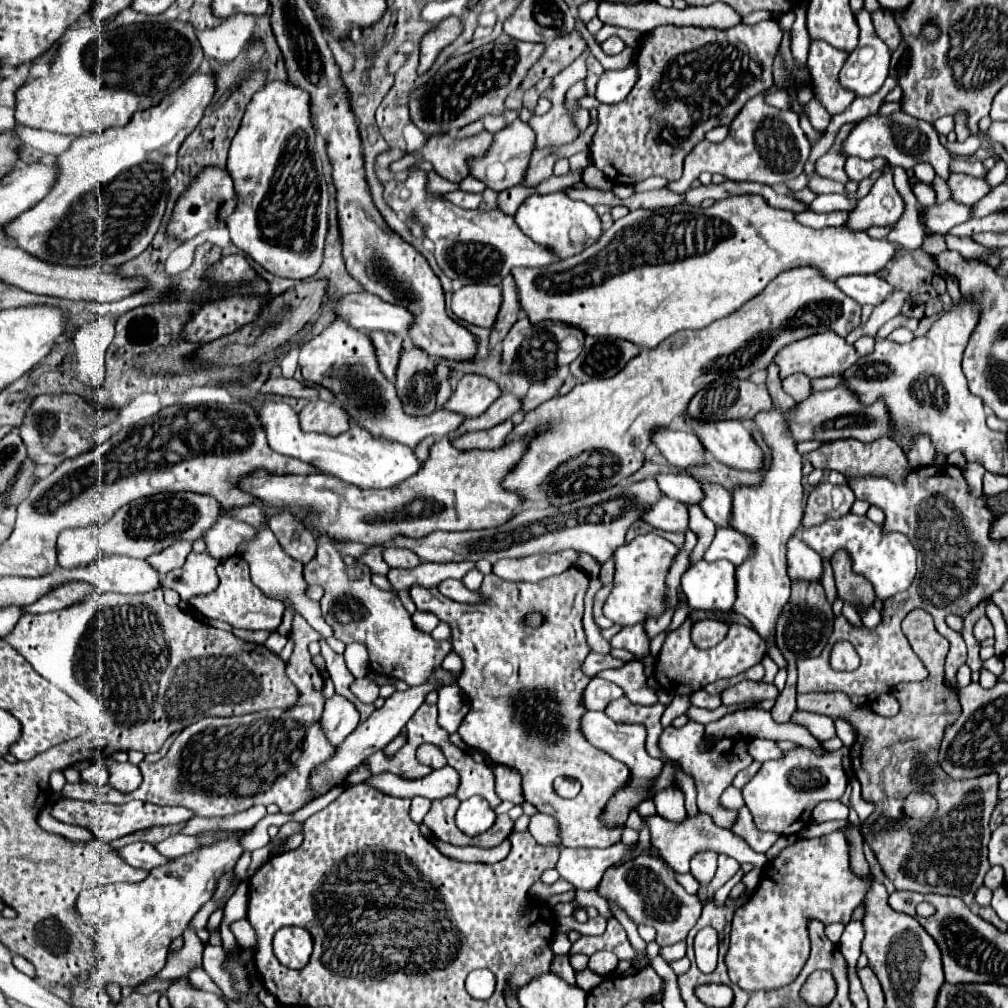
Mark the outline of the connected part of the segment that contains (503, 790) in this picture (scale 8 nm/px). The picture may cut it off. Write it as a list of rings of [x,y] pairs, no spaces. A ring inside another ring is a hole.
[[[493,765],[493,773],[495,773],[495,791],[497,791],[497,795],[501,799],[507,799],[507,801],[519,805],[523,801],[519,773],[511,767],[505,767],[505,765]]]

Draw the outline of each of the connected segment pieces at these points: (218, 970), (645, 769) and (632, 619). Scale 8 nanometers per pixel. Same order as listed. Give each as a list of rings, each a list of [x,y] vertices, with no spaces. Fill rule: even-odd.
[[[205,945],[205,951],[203,951],[203,969],[213,977],[213,981],[223,989],[223,993],[237,1001],[235,999],[235,991],[231,991],[231,979],[227,979],[227,973],[223,973],[223,947],[211,947],[211,945]]]
[[[587,711],[587,713],[581,717],[579,723],[581,723],[581,733],[583,733],[583,737],[585,737],[591,745],[595,745],[595,747],[607,751],[609,755],[613,755],[615,759],[623,761],[623,763],[629,767],[629,771],[631,771],[631,779],[629,779],[619,791],[615,791],[615,793],[609,797],[609,801],[605,803],[605,807],[603,807],[603,811],[601,811],[601,823],[603,823],[605,827],[609,827],[609,829],[623,827],[625,821],[627,821],[629,811],[631,811],[633,807],[637,807],[643,799],[649,797],[651,785],[653,785],[655,779],[661,775],[665,763],[663,763],[661,759],[651,757],[651,755],[645,751],[645,727],[643,727],[643,725],[619,725],[619,723],[611,721],[603,711]]]
[[[655,533],[637,535],[631,543],[625,543],[619,549],[615,549],[613,589],[603,605],[603,615],[611,619],[615,625],[627,627],[627,625],[637,625],[649,617],[659,617],[661,613],[665,613],[665,609],[669,607],[667,575],[677,553],[679,549],[671,541]]]

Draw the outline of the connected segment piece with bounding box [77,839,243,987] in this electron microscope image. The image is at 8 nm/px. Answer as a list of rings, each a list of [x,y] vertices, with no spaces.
[[[227,839],[227,841],[219,841],[211,847],[203,847],[191,855],[173,859],[171,865],[151,871],[143,883],[135,883],[135,885],[115,883],[115,885],[105,885],[105,887],[95,887],[95,889],[83,891],[77,899],[77,909],[83,919],[87,919],[89,923],[93,923],[97,927],[97,933],[99,933],[99,941],[97,941],[99,943],[99,963],[89,973],[87,985],[107,987],[107,985],[115,983],[119,987],[135,987],[137,983],[145,981],[147,977],[157,975],[165,965],[171,941],[187,929],[191,917],[211,899],[211,895],[217,887],[217,879],[235,867],[241,853],[243,853],[243,849],[239,847],[239,839]]]

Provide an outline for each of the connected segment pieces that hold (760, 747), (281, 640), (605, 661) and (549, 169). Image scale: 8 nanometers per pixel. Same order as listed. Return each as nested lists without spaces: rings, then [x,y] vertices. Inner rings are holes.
[[[749,741],[749,755],[755,761],[765,763],[767,759],[777,759],[781,755],[781,749],[773,741]]]
[[[271,633],[269,639],[265,641],[265,647],[267,647],[269,651],[273,651],[273,653],[279,653],[279,651],[283,649],[285,643],[287,643],[287,639],[285,639],[283,635],[279,635],[279,633]]]
[[[589,653],[587,659],[583,661],[583,671],[587,675],[593,675],[591,671],[603,671],[603,669],[611,669],[611,667],[617,667],[621,661],[619,659],[613,659],[611,655],[599,655],[599,653]]]
[[[559,149],[533,151],[533,157],[531,157],[529,167],[525,171],[525,177],[523,177],[523,185],[535,187],[543,179],[549,179],[553,175],[553,163],[555,163],[555,159],[559,159],[559,155],[561,155]]]

